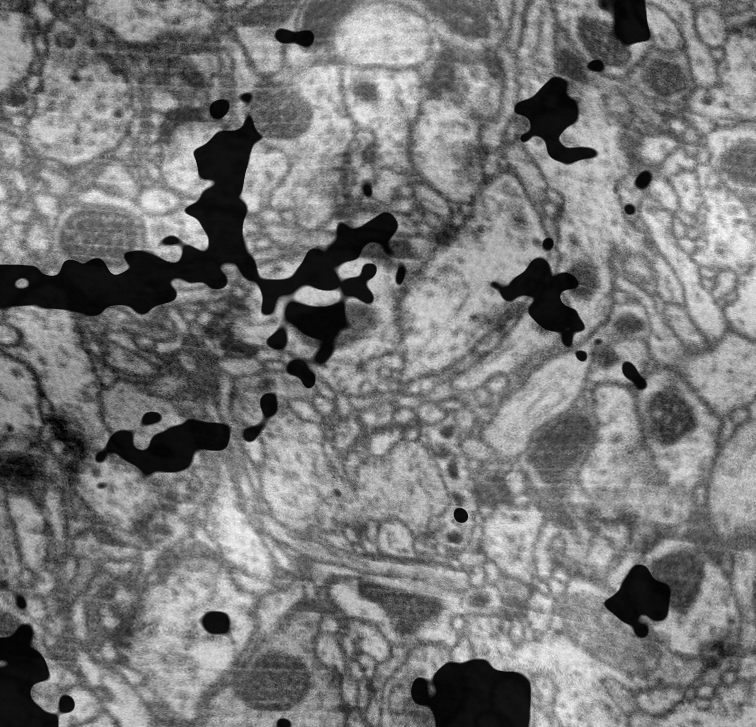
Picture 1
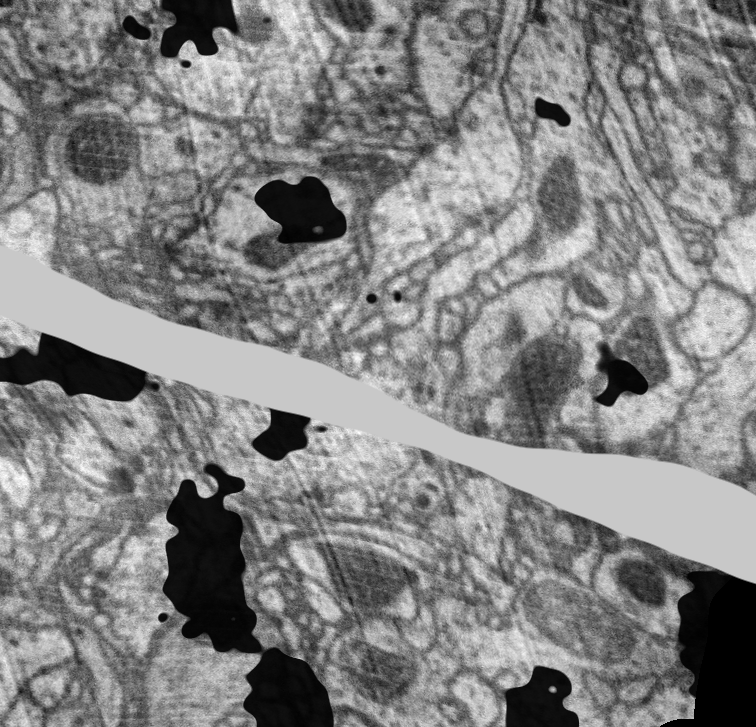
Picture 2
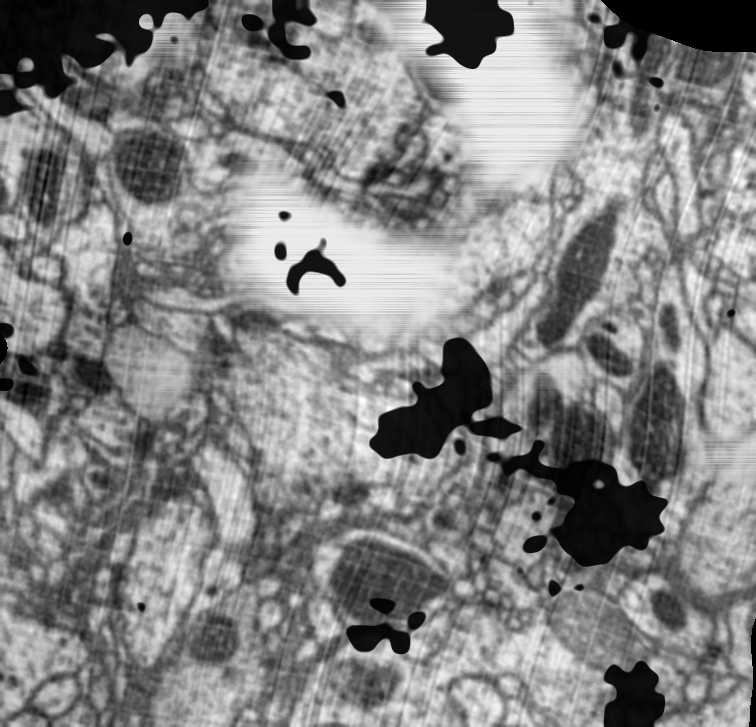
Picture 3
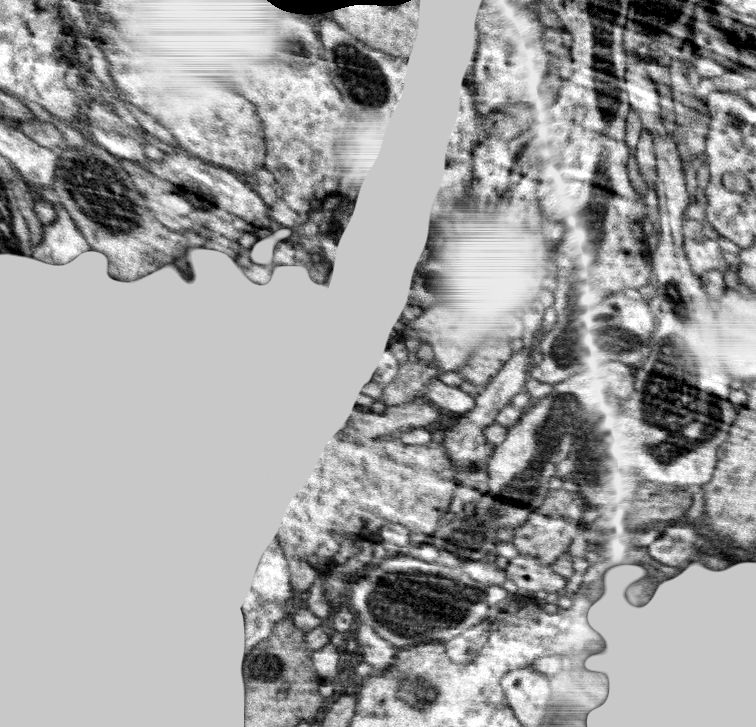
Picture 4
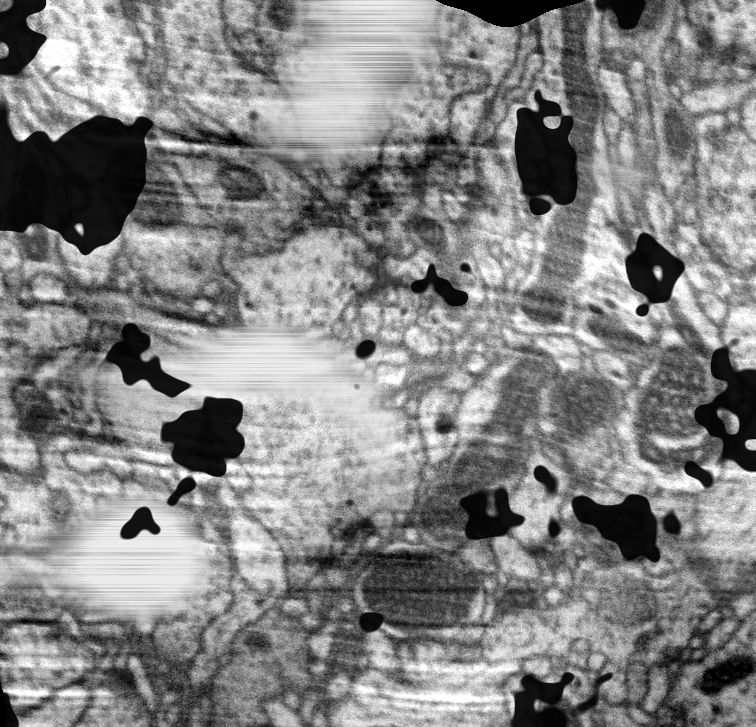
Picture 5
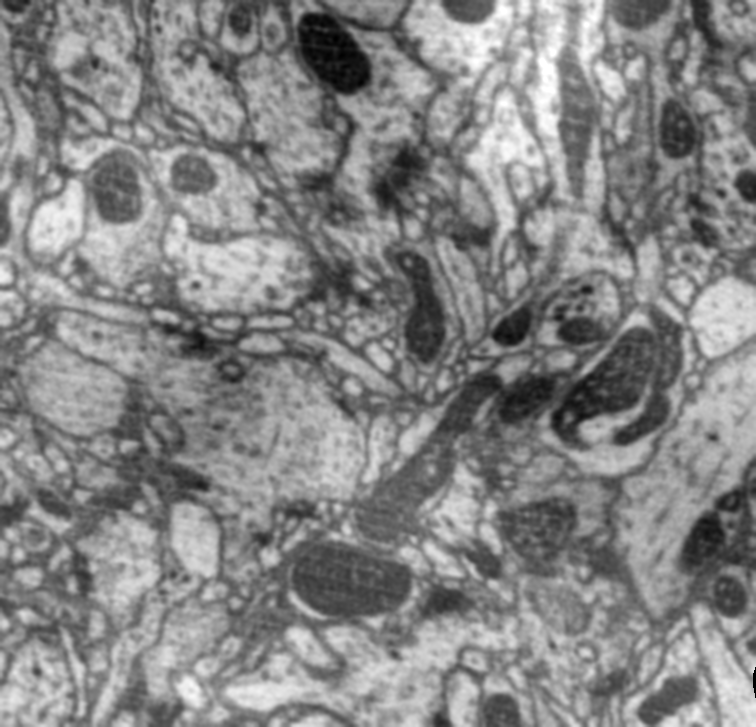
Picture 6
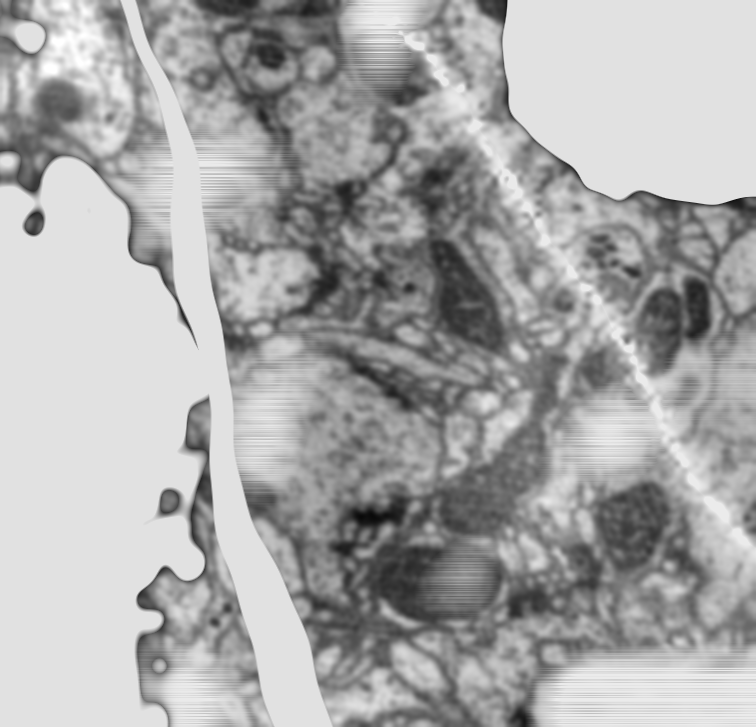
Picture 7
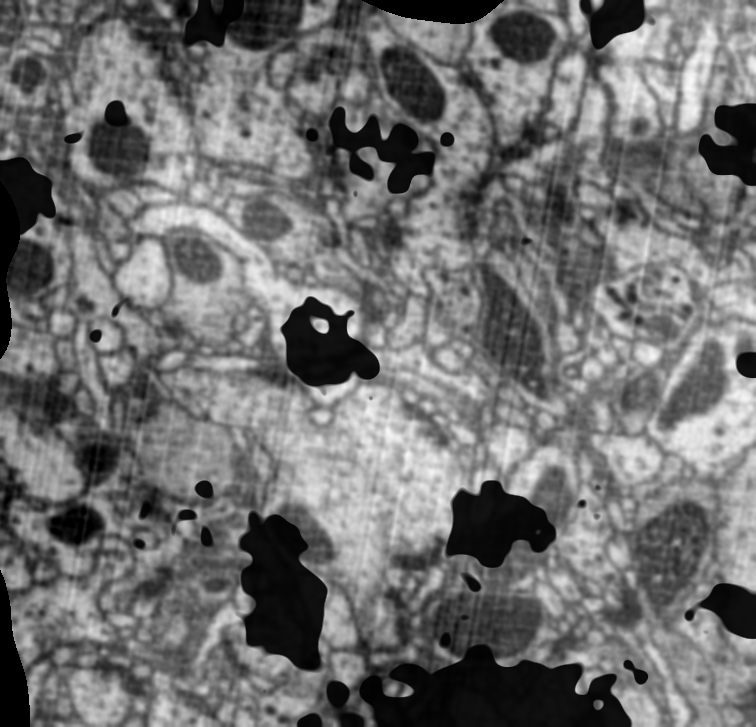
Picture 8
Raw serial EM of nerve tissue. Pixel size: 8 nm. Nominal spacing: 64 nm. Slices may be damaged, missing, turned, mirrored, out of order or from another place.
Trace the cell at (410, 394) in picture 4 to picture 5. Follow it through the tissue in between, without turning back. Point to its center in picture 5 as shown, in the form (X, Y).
(395, 321)

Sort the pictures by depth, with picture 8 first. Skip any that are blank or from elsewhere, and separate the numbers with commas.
8, 7, 6, 5, 4, 3, 2, 1

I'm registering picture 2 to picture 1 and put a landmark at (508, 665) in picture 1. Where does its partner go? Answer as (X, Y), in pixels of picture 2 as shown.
(472, 653)

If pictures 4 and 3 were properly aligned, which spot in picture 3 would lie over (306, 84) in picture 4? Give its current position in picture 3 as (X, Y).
(377, 72)

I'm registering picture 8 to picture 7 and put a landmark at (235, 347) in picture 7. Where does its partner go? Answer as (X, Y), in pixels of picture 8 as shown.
(291, 387)

